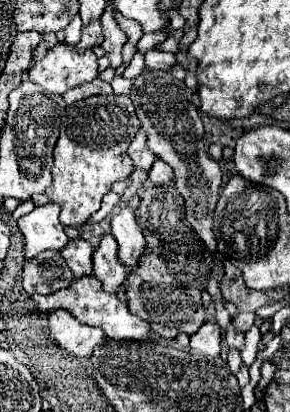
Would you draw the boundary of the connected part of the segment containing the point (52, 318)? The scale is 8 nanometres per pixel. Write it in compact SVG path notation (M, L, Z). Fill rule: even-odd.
M52 309L46 313L50 323L50 335L52 339L66 351L78 355L78 357L90 357L94 347L104 343L100 339L100 329L82 325L72 317L72 313L64 309Z

